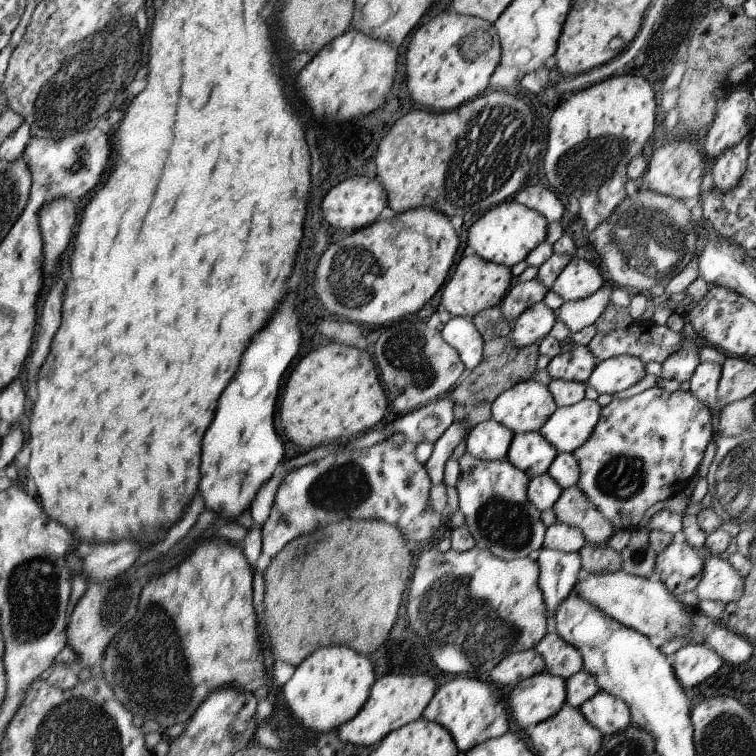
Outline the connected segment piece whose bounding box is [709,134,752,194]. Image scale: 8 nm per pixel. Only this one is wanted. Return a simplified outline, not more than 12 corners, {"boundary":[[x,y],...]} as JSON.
{"boundary":[[752,134],[709,167],[713,188],[730,192],[741,182]]}

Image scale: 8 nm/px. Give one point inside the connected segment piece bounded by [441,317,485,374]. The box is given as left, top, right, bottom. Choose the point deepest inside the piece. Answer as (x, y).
(459, 332)

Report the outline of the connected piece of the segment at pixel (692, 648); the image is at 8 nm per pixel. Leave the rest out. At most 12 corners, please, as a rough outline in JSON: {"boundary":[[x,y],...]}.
{"boundary":[[703,643],[676,652],[674,674],[684,688],[724,667]]}

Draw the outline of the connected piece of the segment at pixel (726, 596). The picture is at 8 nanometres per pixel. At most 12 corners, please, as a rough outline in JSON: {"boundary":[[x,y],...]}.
{"boundary":[[728,560],[704,561],[700,601],[736,602],[744,580]]}

